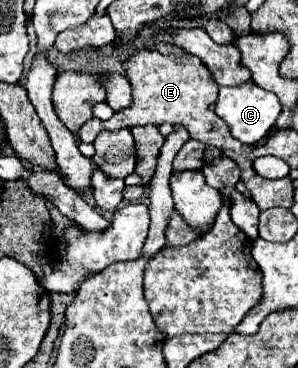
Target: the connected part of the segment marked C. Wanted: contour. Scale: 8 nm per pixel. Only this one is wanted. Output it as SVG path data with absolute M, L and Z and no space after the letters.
M245 82L239 86L221 86L215 112L227 122L229 130L241 144L255 144L257 140L267 138L269 130L275 126L275 120L281 112L281 104L273 92L263 90L253 82Z

